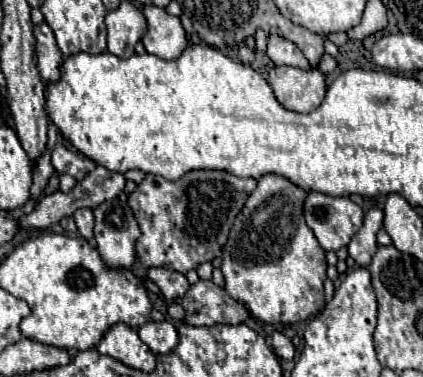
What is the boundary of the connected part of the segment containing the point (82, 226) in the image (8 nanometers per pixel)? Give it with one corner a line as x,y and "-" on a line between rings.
83,208
83,210
77,210
75,214
73,214
73,218
75,218
75,224
77,224
77,228
79,228
79,234
85,238
85,240
89,240
89,242
93,242
93,212
89,210
89,208

